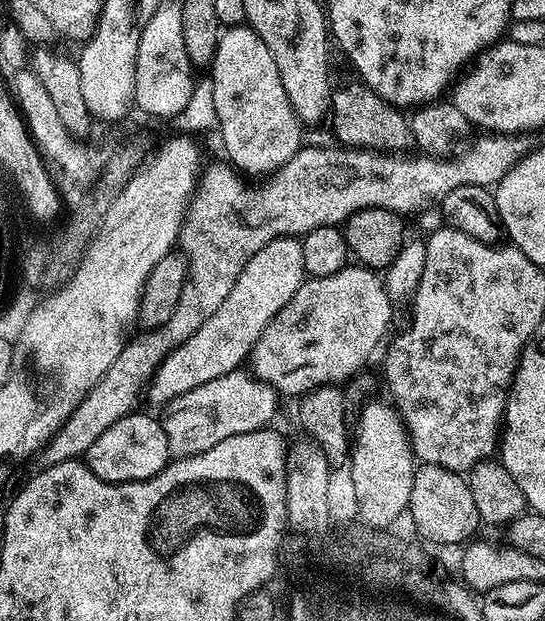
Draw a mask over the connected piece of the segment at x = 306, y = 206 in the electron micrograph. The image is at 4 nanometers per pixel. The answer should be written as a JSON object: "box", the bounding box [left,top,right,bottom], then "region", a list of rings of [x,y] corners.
{"box":[42,136,518,466],"region":[[[484,136],[464,155],[449,157],[445,160],[440,156],[419,156],[420,158],[404,158],[408,156],[397,156],[392,152],[373,152],[363,148],[336,148],[340,150],[323,150],[320,146],[305,145],[288,163],[279,166],[272,174],[267,175],[263,180],[249,180],[235,166],[227,161],[221,160],[213,166],[205,165],[199,175],[195,191],[188,203],[188,209],[184,215],[184,222],[180,226],[180,237],[178,239],[179,253],[184,255],[188,263],[188,278],[184,281],[182,296],[178,296],[178,304],[174,308],[174,316],[166,320],[166,324],[159,326],[157,330],[146,330],[129,337],[124,343],[122,352],[118,352],[118,360],[106,368],[106,376],[74,408],[74,412],[66,420],[66,424],[56,433],[51,442],[42,452],[44,466],[53,466],[59,462],[83,459],[84,453],[110,428],[110,424],[118,424],[127,414],[137,413],[136,406],[145,401],[148,393],[148,386],[152,383],[154,372],[162,364],[162,360],[174,348],[178,348],[230,296],[230,288],[234,288],[234,280],[242,273],[242,268],[261,248],[266,248],[270,240],[275,238],[294,238],[308,234],[314,228],[323,226],[340,226],[347,222],[351,214],[357,214],[359,210],[366,208],[386,208],[395,214],[409,216],[424,210],[427,206],[443,203],[446,196],[454,188],[463,186],[486,186],[495,187],[506,176],[506,172],[512,169],[518,161],[515,141],[504,136]]]}

